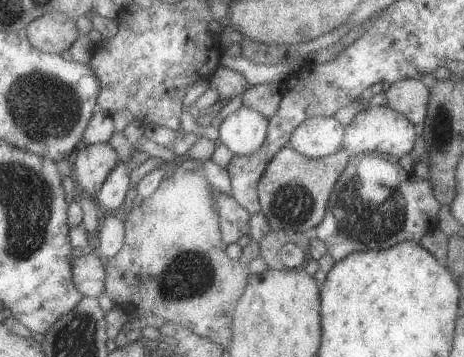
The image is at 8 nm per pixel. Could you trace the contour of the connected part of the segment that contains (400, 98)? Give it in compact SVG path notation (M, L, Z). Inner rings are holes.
M401 79L386 90L386 106L402 114L417 129L424 130L429 89L421 80Z

